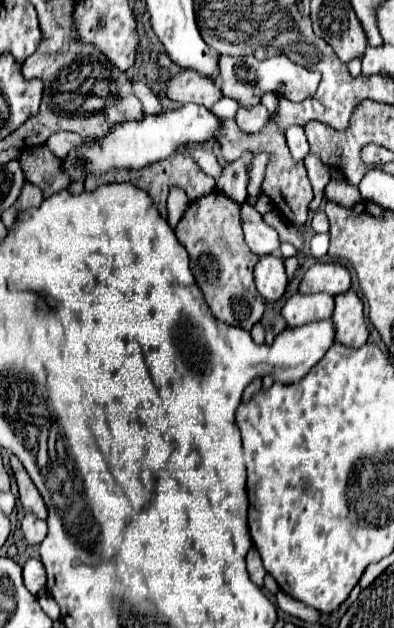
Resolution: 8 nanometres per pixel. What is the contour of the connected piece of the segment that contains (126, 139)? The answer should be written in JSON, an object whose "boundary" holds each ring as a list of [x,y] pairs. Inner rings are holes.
{"boundary":[[[185,104],[177,110],[163,110],[155,116],[143,116],[143,120],[119,122],[111,126],[99,138],[87,138],[81,146],[73,148],[67,158],[59,160],[63,172],[71,176],[71,180],[85,180],[89,174],[105,174],[115,168],[143,168],[153,162],[165,160],[177,154],[181,148],[191,144],[203,144],[215,140],[223,128],[223,118],[215,116],[211,110],[199,104]]]}

